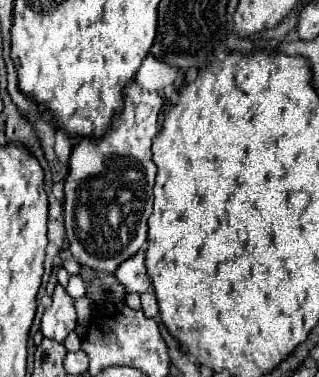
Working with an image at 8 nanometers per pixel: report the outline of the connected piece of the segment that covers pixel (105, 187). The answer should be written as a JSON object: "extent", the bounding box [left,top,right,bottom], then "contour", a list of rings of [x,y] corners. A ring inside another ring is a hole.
{"extent":[65,83,163,273],"contour":[[[135,83],[125,87],[125,107],[121,115],[115,117],[113,127],[107,131],[107,135],[103,139],[85,137],[75,145],[71,153],[69,173],[65,177],[65,229],[71,243],[71,253],[81,265],[89,269],[113,273],[119,263],[133,257],[147,241],[147,219],[153,209],[153,185],[157,175],[157,167],[151,159],[151,141],[161,131],[161,105],[163,99],[157,91],[147,91]]]}

